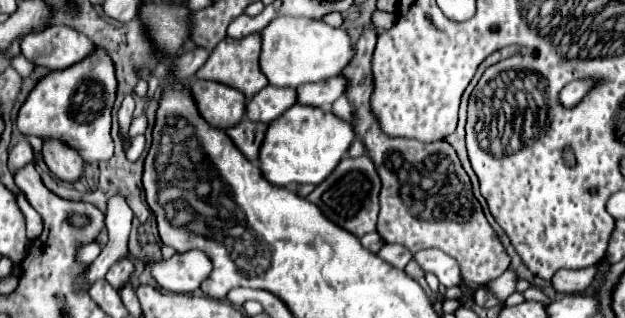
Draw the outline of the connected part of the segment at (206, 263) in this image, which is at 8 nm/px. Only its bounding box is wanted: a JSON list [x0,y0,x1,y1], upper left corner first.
[146,251,212,293]

